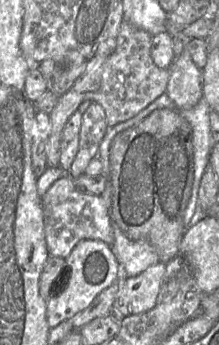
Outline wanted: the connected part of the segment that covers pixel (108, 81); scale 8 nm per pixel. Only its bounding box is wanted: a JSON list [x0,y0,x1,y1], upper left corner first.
[46,20,170,167]

